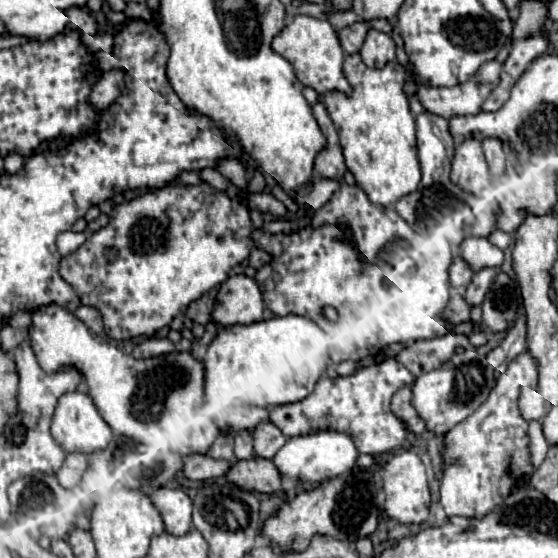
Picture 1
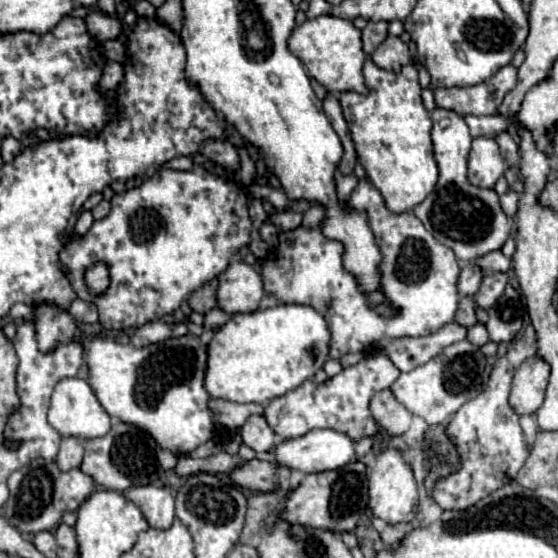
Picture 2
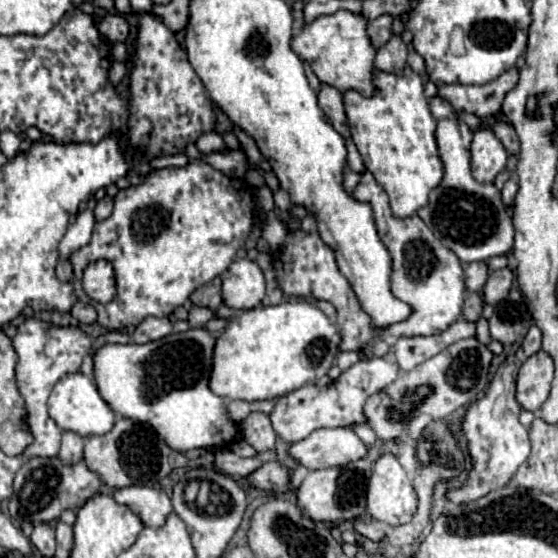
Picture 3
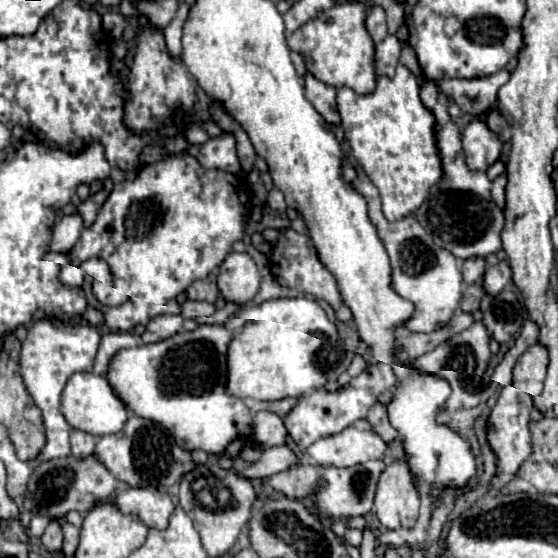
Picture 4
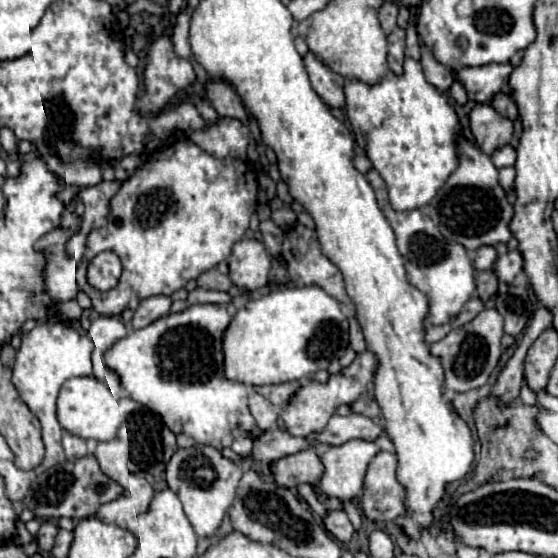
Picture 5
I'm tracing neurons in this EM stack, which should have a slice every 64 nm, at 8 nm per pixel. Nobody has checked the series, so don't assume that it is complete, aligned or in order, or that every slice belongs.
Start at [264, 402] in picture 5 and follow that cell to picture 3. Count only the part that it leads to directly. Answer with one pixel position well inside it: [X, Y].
[257, 430]

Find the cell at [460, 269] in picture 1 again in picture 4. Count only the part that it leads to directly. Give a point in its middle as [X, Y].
[474, 268]

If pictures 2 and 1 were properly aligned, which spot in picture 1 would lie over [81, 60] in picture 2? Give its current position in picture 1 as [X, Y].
[84, 69]

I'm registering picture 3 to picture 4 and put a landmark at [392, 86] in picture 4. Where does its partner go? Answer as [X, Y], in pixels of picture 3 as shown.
[401, 89]

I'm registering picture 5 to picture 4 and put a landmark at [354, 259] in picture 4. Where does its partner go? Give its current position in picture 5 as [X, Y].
[361, 251]

